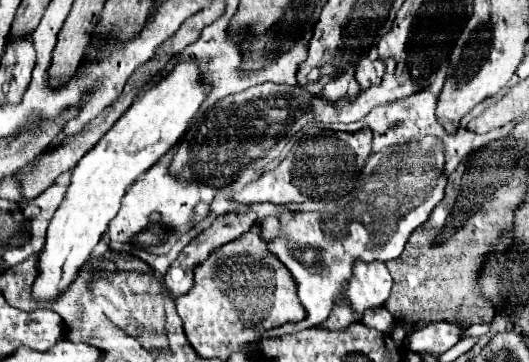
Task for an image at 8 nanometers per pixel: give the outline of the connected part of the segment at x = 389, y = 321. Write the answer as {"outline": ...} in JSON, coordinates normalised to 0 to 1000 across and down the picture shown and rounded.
{"outline":[[[722,845],[722,856],[703,856],[699,867],[692,867],[692,878],[684,878],[684,895],[707,906],[707,912],[722,912],[730,923],[741,917],[745,901],[745,873]]]}

